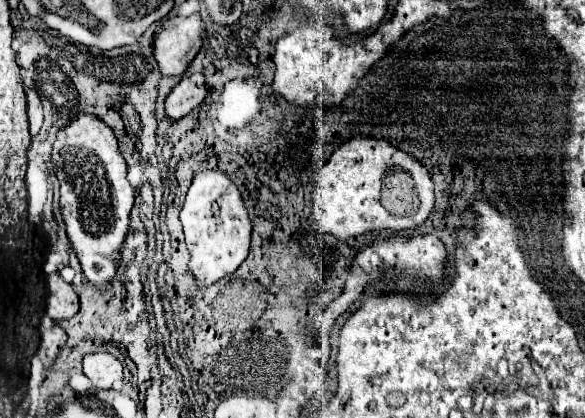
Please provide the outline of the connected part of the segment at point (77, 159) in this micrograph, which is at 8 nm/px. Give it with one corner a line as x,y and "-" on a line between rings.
81,113
57,133
51,163
61,185
61,213
69,241
79,257
85,277
99,289
113,279
119,263
119,249
129,229
129,213
135,189
127,181
127,165
119,153
113,131
95,115

